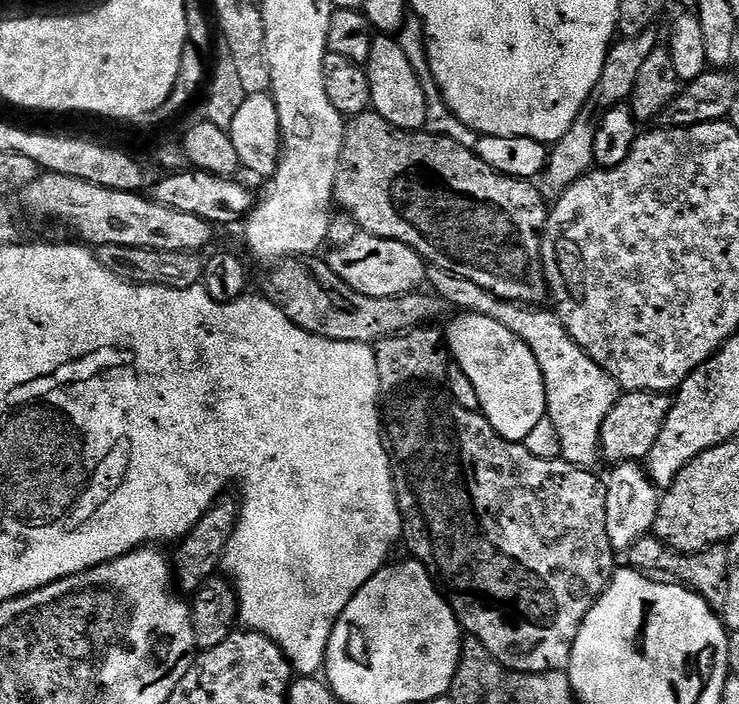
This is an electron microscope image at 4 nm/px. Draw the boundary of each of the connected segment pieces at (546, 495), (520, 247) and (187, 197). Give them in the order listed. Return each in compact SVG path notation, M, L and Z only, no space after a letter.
M421 326L407 334L378 340L374 345L380 379L380 406L382 409L382 435L386 441L388 460L392 464L392 481L396 487L396 501L400 515L404 518L403 543L413 557L427 568L433 580L441 589L447 590L449 604L460 619L461 629L468 636L478 638L486 650L500 664L513 668L516 672L562 672L567 669L578 630L590 614L594 602L608 588L612 573L618 567L617 553L613 551L606 526L605 481L595 476L595 471L579 468L571 459L547 460L530 454L524 443L503 440L490 426L490 422L480 412L467 412L458 402L452 400L448 392L448 366L450 356L442 350L442 336L432 326Z
M369 110L361 116L353 116L347 121L344 130L344 141L340 151L340 161L338 162L338 174L334 182L336 191L334 200L337 205L340 204L347 215L354 218L357 229L361 233L369 236L377 236L383 240L393 240L402 242L410 246L419 256L424 257L425 261L433 268L441 268L450 271L455 276L461 276L469 279L475 285L480 286L482 290L491 292L498 299L509 300L514 303L540 306L549 299L548 279L544 276L544 259L540 251L544 245L544 230L548 226L548 214L550 211L549 201L546 199L543 191L536 188L531 179L520 179L518 177L504 176L496 172L491 166L483 161L473 149L463 148L461 144L455 144L450 138L445 136L434 136L427 130L418 132L407 132L401 128L390 126L386 118L382 118L376 111Z
M199 170L173 172L160 177L161 180L153 186L152 192L150 191L151 199L167 208L182 210L182 214L194 214L213 226L236 223L239 225L254 207L251 190L246 185L239 184L239 179L236 178L215 176Z

